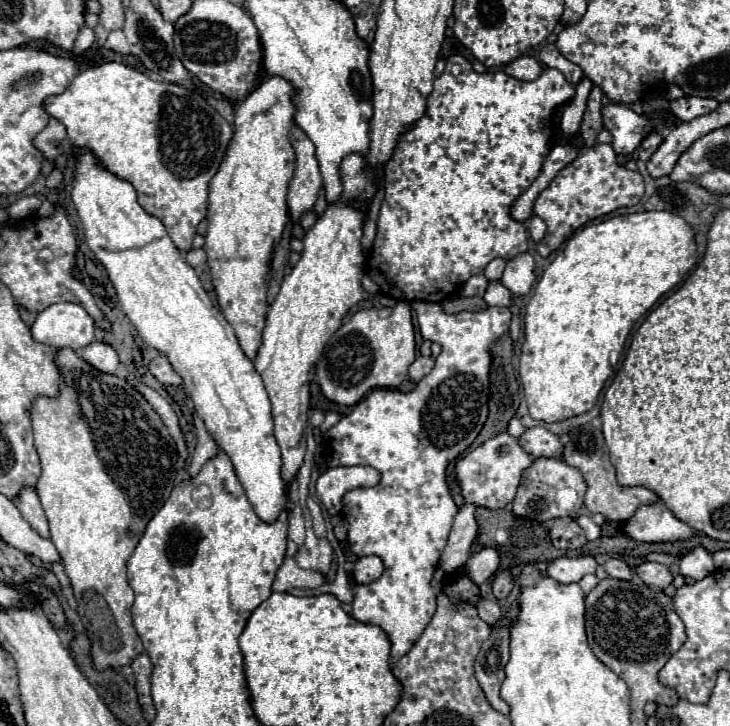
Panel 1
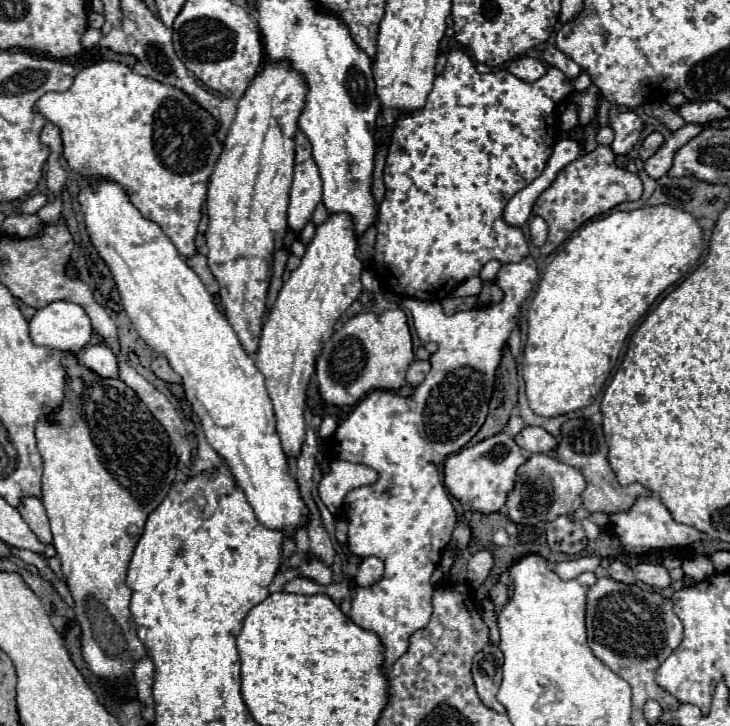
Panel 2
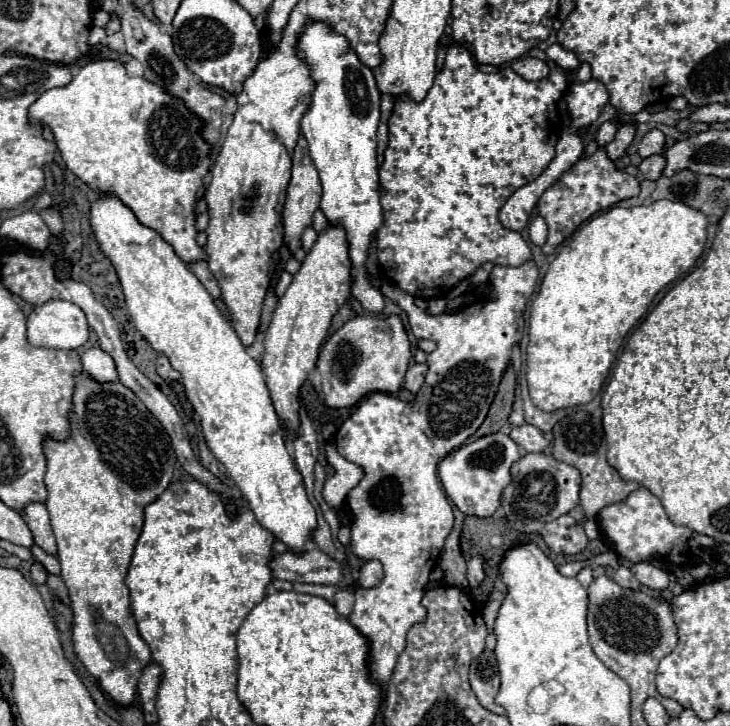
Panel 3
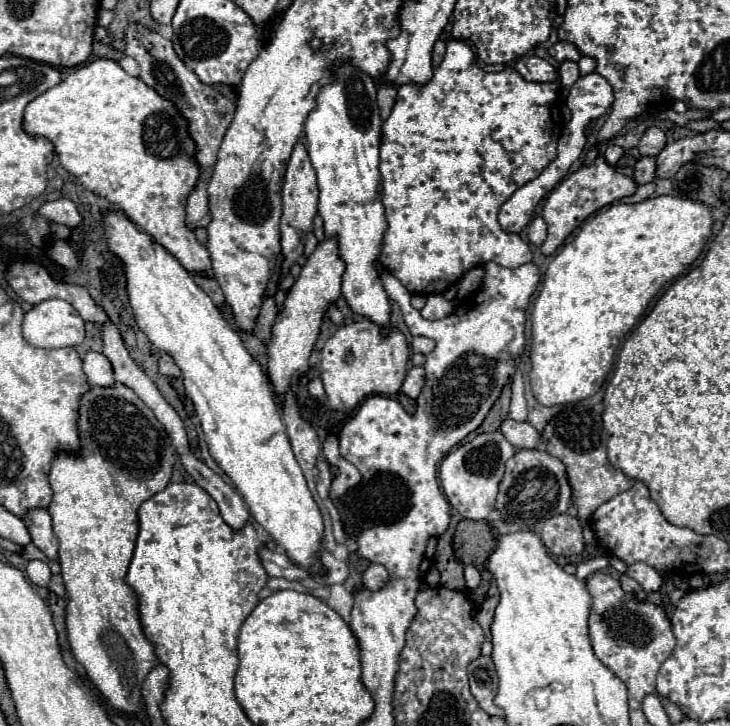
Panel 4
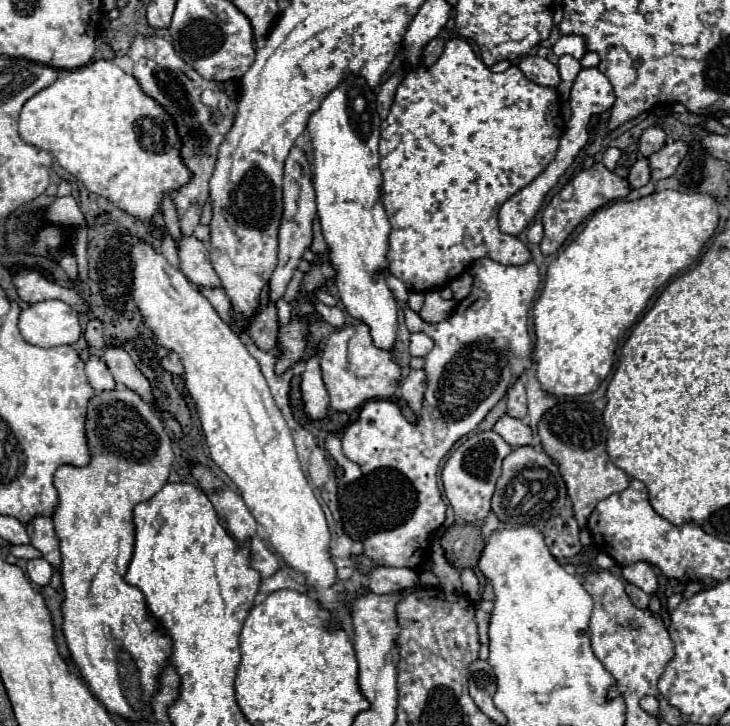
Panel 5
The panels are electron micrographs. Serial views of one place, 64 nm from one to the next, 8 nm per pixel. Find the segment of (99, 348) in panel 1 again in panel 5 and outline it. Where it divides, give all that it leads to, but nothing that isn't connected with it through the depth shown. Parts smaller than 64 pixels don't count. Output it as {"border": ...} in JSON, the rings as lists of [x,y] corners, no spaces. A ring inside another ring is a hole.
{"border":[[[90,356],[88,358],[88,362],[86,362],[86,376],[88,376],[90,386],[96,392],[114,390],[114,378],[112,378],[108,366],[104,364],[104,360],[100,360],[98,356]]]}

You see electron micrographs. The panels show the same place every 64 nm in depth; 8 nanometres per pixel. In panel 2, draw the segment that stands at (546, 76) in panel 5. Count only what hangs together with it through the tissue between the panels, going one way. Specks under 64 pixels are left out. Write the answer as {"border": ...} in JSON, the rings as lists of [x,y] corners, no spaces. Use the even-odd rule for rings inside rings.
{"border":[[[520,56],[520,58],[514,58],[512,62],[508,62],[508,72],[514,74],[514,76],[518,76],[520,80],[534,82],[534,80],[538,80],[540,76],[544,76],[546,66],[544,66],[542,62],[538,62],[536,58]]]}

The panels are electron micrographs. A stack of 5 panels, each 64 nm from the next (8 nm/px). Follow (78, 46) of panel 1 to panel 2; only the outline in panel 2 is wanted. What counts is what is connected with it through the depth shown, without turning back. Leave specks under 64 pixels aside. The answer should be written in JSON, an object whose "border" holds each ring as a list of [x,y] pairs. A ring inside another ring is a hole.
{"border":[[[86,28],[86,32],[82,34],[82,38],[80,38],[80,44],[82,44],[82,48],[92,48],[94,44],[98,44],[98,40],[102,38],[102,34],[100,34],[100,30],[94,30],[94,28]]]}

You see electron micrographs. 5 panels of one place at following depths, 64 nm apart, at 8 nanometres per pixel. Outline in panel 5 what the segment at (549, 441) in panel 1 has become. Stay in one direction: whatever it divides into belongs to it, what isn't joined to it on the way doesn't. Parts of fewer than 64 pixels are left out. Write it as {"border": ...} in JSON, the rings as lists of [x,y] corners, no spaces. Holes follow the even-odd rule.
{"border":[[[502,416],[496,422],[494,430],[514,448],[532,444],[532,428],[528,424],[524,424],[522,420],[516,420],[516,418],[510,418],[510,416]]]}

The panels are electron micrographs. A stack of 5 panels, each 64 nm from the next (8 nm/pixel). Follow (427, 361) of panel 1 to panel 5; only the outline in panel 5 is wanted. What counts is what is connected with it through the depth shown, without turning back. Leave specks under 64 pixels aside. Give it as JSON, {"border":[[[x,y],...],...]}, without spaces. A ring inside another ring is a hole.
{"border":[[[412,370],[402,386],[400,386],[400,396],[410,404],[410,408],[418,414],[422,408],[422,396],[424,396],[424,388],[426,388],[426,374],[424,370]]]}

